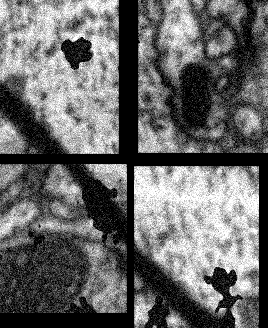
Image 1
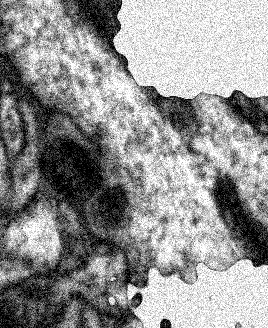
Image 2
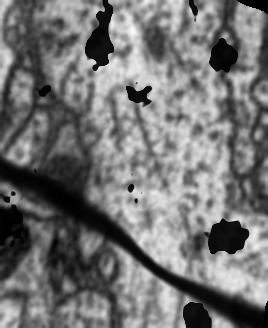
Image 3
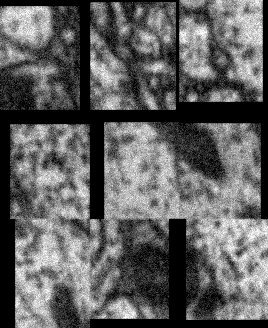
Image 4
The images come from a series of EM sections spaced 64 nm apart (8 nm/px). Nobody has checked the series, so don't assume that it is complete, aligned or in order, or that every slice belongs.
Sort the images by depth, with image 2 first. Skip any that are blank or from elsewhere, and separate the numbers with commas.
2, 4, 3, 1

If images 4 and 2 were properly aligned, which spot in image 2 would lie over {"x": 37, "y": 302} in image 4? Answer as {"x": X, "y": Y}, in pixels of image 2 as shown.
{"x": 201, "y": 192}

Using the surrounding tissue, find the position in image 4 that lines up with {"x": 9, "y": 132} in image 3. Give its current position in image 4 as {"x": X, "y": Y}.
{"x": 90, "y": 252}

